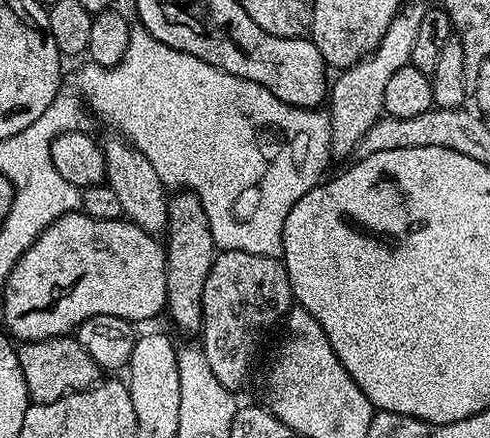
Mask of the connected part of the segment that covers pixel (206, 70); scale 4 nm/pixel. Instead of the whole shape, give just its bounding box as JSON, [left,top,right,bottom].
[77,25,331,259]

